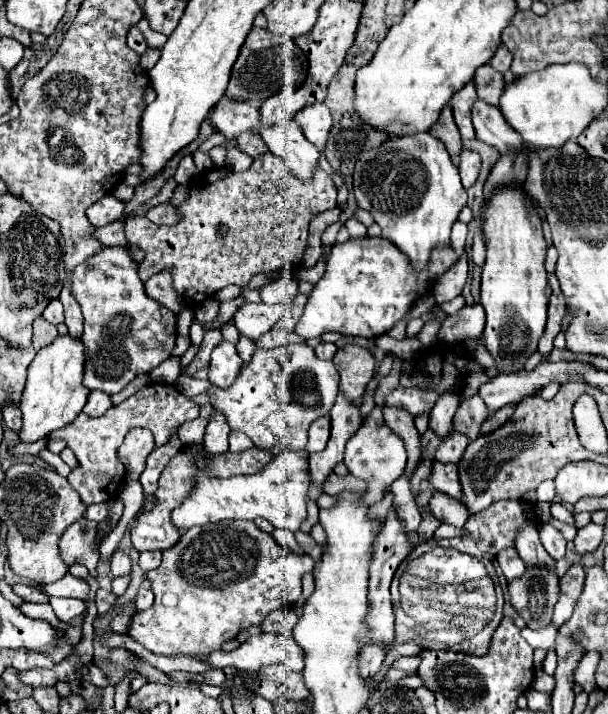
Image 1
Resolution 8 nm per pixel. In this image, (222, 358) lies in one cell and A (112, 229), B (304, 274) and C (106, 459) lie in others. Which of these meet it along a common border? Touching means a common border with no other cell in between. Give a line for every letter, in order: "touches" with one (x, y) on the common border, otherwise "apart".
A: apart
B: apart
C: apart

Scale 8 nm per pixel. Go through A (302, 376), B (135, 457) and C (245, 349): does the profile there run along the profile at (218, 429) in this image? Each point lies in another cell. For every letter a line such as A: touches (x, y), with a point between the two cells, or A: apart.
A: touches (224, 418)
B: apart
C: apart

